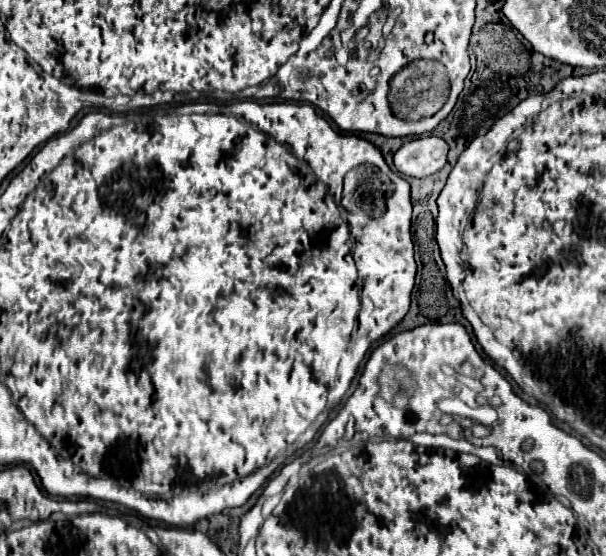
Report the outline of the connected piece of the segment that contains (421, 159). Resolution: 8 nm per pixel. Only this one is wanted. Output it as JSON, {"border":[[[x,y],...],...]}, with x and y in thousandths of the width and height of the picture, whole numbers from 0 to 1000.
{"border":[[[691,245],[685,252],[668,255],[649,281],[655,306],[665,317],[701,320],[721,313],[738,291],[741,263],[724,245]]]}

